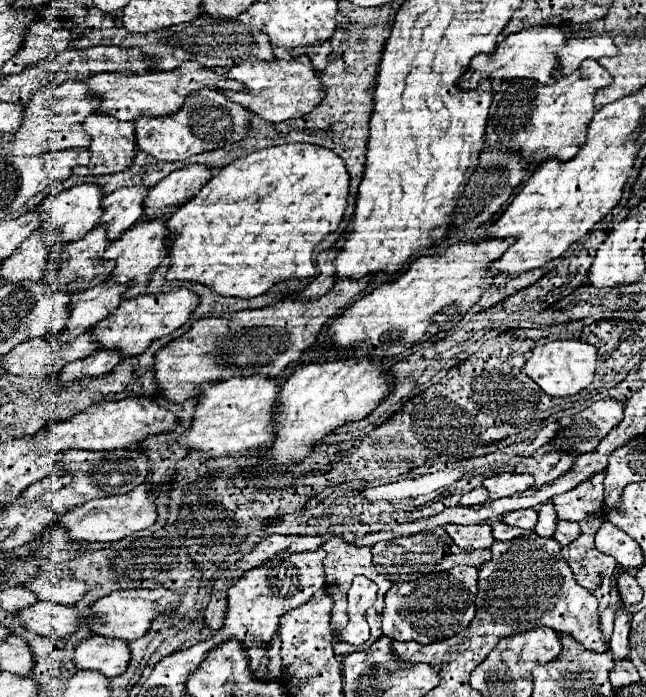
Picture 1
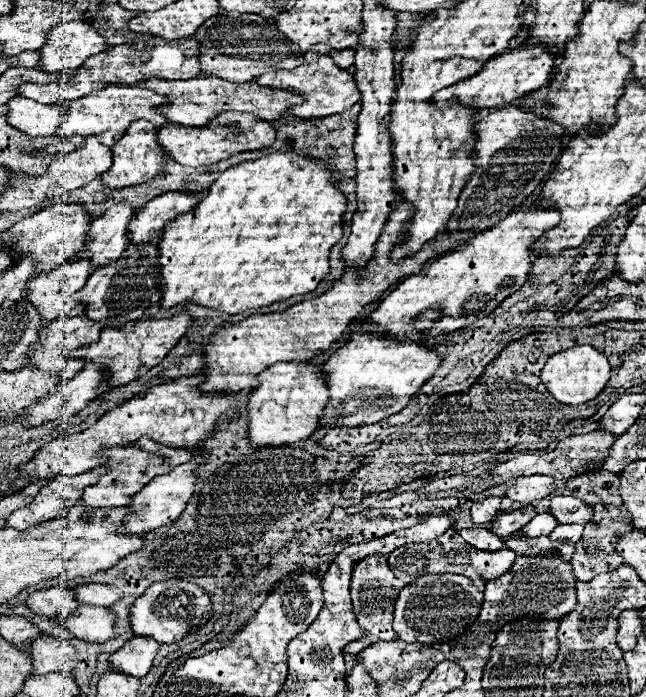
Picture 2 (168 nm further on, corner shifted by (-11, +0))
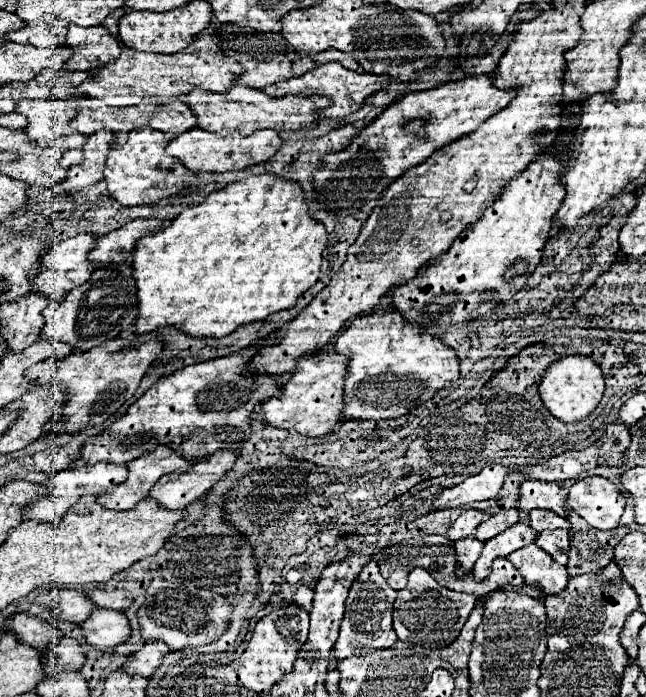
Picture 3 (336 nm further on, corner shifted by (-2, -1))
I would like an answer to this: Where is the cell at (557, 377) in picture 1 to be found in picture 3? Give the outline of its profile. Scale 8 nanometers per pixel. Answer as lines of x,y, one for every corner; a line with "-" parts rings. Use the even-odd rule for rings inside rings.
580,354
564,356
554,364
550,364
550,368
546,368
538,392
546,408
556,418
560,418
562,422
578,422
586,418
600,402
604,394
604,376
600,372
600,366
590,356
580,356

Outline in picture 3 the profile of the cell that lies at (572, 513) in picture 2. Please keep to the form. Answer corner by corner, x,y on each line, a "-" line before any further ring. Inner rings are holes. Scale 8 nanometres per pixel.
536,508
536,510
532,510
530,512
530,526
534,528
534,530
538,530
538,532
542,532
542,530
546,530
546,528
570,528
570,522
566,520
566,518
562,518
562,516
558,516
556,512
550,512
550,510
540,510
540,508

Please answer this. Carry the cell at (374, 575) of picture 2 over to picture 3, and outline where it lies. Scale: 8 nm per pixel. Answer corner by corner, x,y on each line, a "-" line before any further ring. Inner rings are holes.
368,562
362,572
356,576
348,600
346,600
346,612
344,620
340,624
340,636
334,644
334,656
336,660
360,654
360,652
372,652
378,648
390,648
398,638
392,630
392,604
396,600
396,590
386,584
382,578
378,564

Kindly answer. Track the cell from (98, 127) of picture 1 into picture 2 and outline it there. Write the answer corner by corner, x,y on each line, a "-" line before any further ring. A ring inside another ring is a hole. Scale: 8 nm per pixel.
139,119
133,121
131,127
125,131
125,135
115,143
111,171
107,171
107,175
103,175
101,181
111,189
141,185
157,175
163,175
163,165
165,165
165,149
159,147
157,143
157,127
145,119

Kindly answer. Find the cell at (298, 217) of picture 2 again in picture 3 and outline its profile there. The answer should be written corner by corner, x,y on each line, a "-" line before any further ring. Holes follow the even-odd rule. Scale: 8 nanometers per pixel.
252,174
240,182
228,184
226,188
214,190
198,206
190,206
180,216
176,216
168,228
164,228
160,232
152,232
150,236
144,236
142,240
138,240
138,244
134,248
134,260
132,260
136,288
138,288
138,310
140,310
138,320
136,320
136,332
144,334
144,332
152,332
160,326
174,324
176,328
180,328
182,332
186,332
190,336
218,336
220,338
220,336
234,332
240,324
262,320
278,310
292,308
296,304
296,300
310,286
316,284
318,272
320,272
320,260
322,260
322,252
324,252
326,244
328,244
328,236
324,230
324,224
310,216
310,208
308,208
306,196
302,192
302,186
294,184
292,180
282,180
280,176
274,176
274,174

